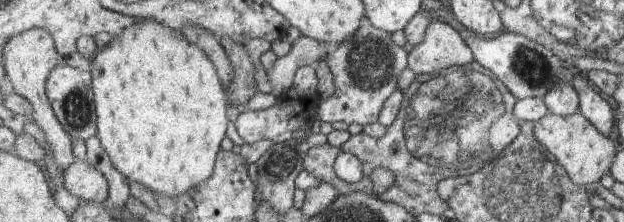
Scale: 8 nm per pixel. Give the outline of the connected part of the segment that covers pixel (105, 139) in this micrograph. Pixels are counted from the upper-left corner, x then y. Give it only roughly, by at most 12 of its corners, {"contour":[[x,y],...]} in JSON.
{"contour":[[156,18],[95,53],[96,136],[176,199],[231,128],[217,65]]}

